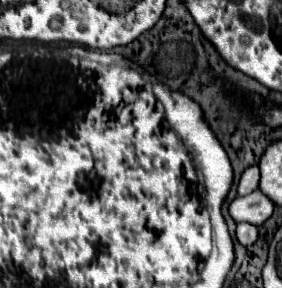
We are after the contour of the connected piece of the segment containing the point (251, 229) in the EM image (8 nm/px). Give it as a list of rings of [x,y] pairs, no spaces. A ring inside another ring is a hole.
[[[244,222],[236,226],[236,240],[238,240],[238,244],[242,244],[244,248],[252,246],[252,244],[256,242],[256,238],[258,238],[258,228],[256,228],[256,226],[244,224]]]

